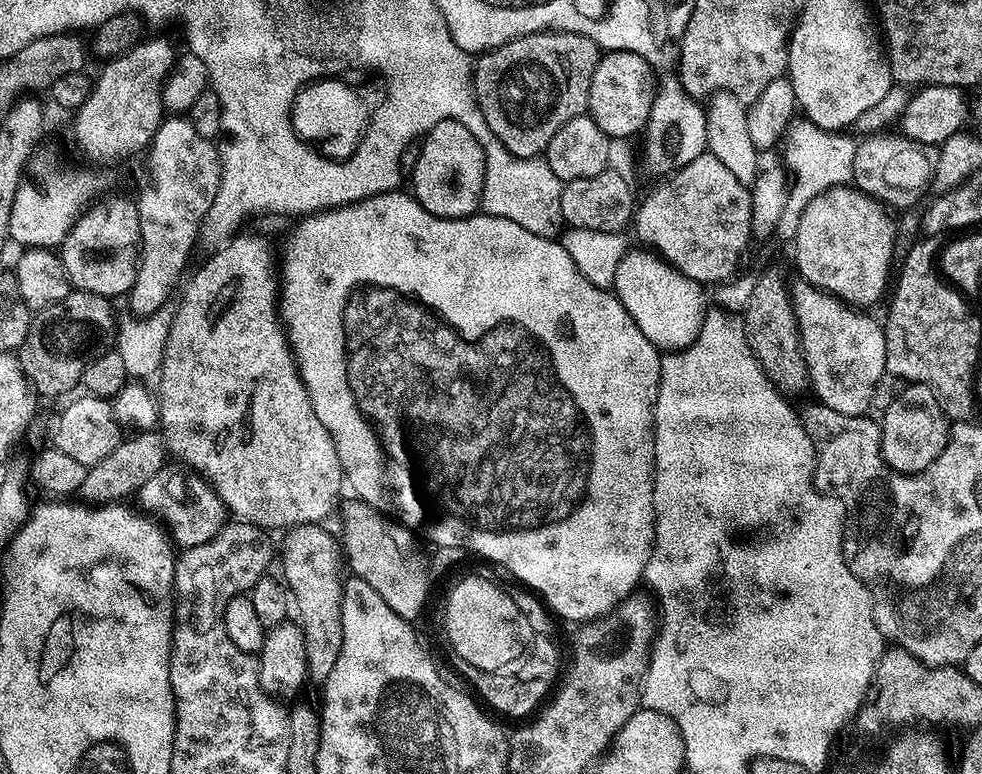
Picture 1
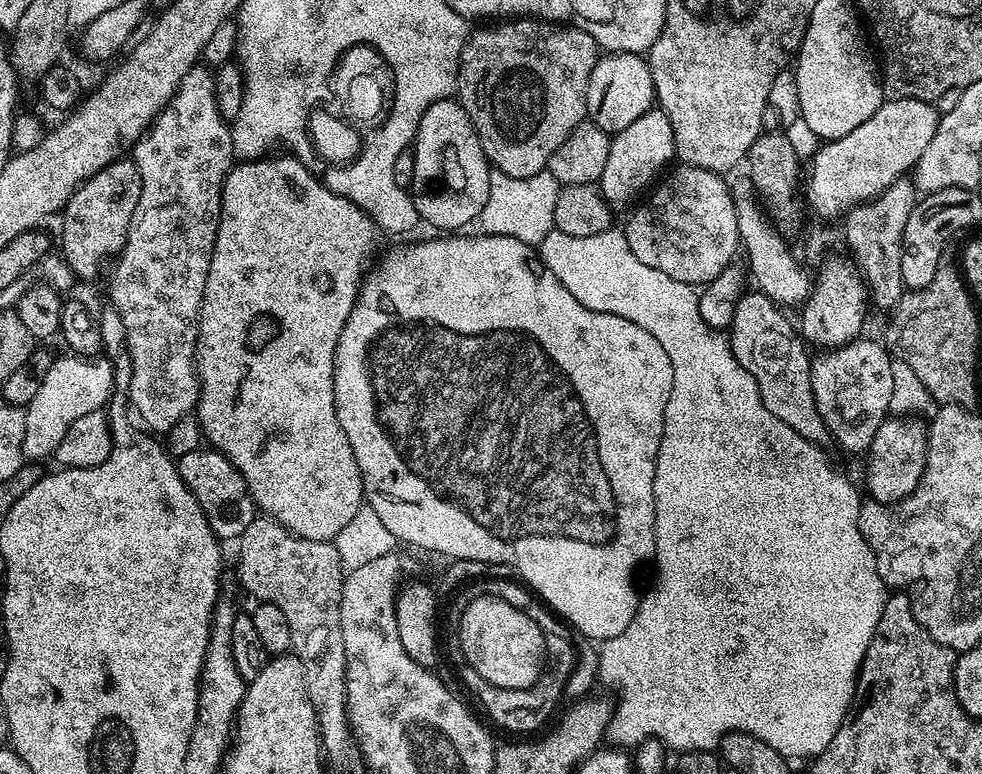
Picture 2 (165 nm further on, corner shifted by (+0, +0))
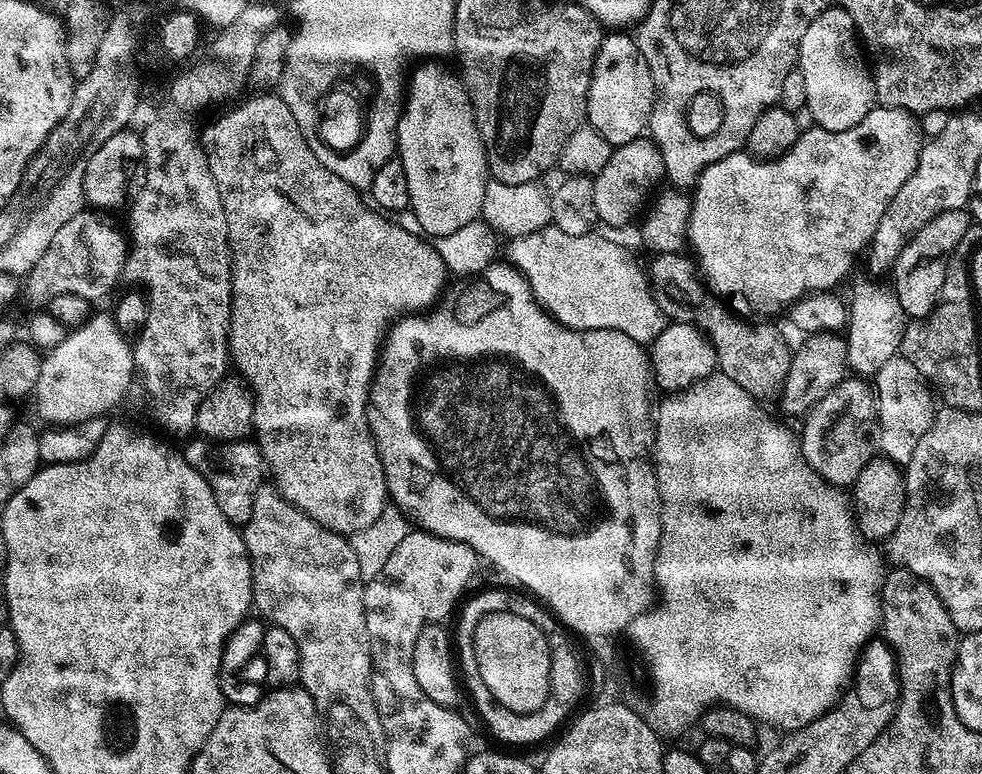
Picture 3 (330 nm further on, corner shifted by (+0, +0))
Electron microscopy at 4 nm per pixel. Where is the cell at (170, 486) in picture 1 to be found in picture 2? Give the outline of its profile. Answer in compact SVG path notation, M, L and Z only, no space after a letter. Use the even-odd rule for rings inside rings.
M201 446L190 454L179 457L178 467L184 484L194 494L200 503L200 509L206 514L210 530L221 542L239 541L240 535L255 520L258 509L248 489L248 484L242 474L232 465L230 458L216 451L211 446Z

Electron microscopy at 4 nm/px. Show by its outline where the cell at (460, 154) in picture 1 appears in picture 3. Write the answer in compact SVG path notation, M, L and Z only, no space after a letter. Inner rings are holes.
M424 62L412 72L412 81L407 81L406 95L402 100L400 117L396 122L395 151L405 167L409 186L410 211L422 224L426 237L451 234L467 223L481 219L483 195L490 181L488 159L484 153L484 143L478 134L476 119L472 113L472 103L464 81L455 71L443 68L440 62Z

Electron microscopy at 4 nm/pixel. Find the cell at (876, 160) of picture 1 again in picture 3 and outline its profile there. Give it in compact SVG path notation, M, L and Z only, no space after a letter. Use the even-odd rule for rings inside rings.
M860 284L853 290L852 304L850 300L847 309L848 367L857 377L875 377L876 372L880 371L886 362L898 356L906 323L902 306L891 287L882 288L878 284Z

